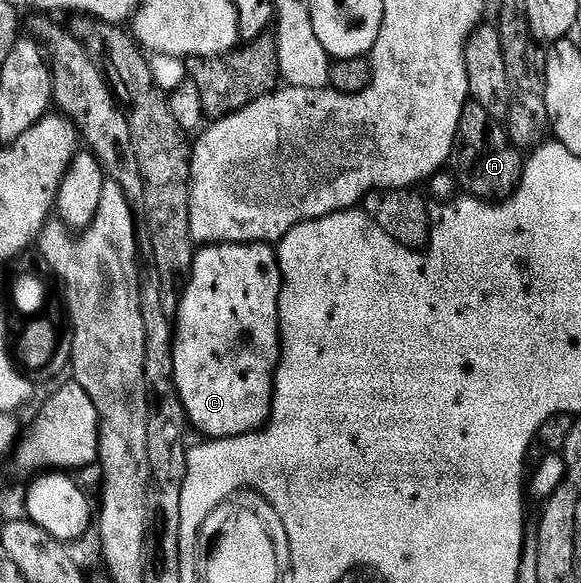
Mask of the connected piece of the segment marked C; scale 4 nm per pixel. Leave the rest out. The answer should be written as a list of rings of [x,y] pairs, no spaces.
[[[222,242],[215,246],[202,245],[200,249],[193,255],[193,271],[189,274],[189,280],[185,283],[185,294],[181,297],[181,303],[177,309],[177,317],[175,319],[175,329],[173,332],[173,355],[175,356],[175,384],[181,393],[181,399],[185,405],[185,415],[190,420],[192,429],[197,429],[199,433],[205,434],[206,439],[216,440],[219,438],[238,438],[244,434],[254,433],[266,425],[269,421],[270,414],[273,413],[273,381],[277,375],[277,365],[281,359],[281,321],[279,320],[279,304],[278,300],[281,299],[281,265],[277,259],[276,249],[272,245],[264,242]]]

